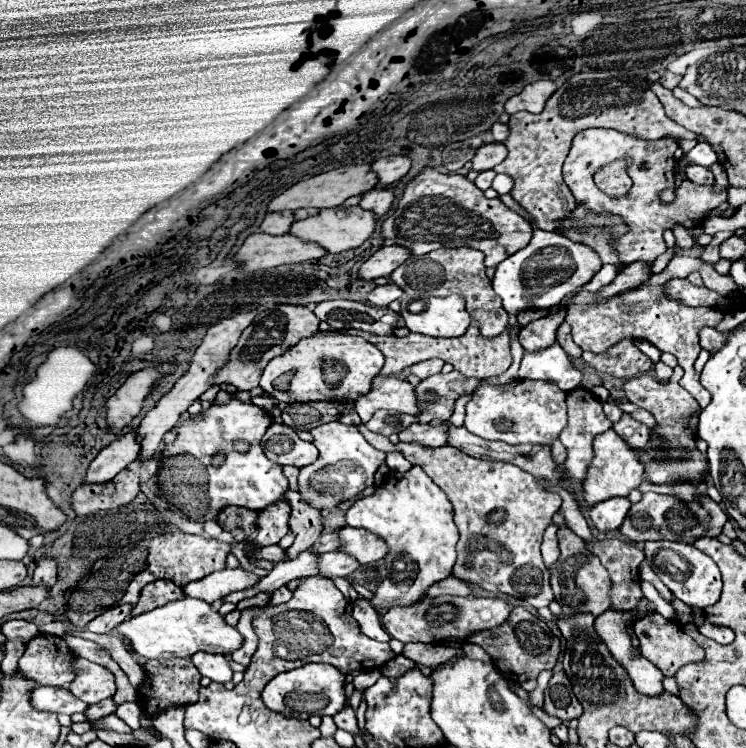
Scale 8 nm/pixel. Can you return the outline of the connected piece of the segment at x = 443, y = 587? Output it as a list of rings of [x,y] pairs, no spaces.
[[[448,576],[440,584],[434,584],[434,588],[428,590],[428,596],[442,596],[442,594],[452,594],[452,596],[470,596],[472,586],[456,576]]]

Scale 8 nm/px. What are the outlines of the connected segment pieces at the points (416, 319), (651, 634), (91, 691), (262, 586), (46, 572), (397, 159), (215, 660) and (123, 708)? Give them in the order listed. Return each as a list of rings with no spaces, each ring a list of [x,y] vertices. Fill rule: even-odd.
[[[458,294],[450,296],[431,296],[428,306],[422,314],[408,314],[406,310],[402,312],[404,326],[410,332],[418,332],[430,338],[460,338],[466,334],[470,326],[470,314],[466,312],[466,302]],[[424,322],[426,328],[430,324],[430,330],[424,332]]]
[[[660,614],[638,620],[636,636],[644,658],[648,658],[664,676],[674,676],[684,664],[704,660],[702,648],[684,634],[682,626],[664,620]]]
[[[80,658],[76,660],[76,680],[68,686],[68,690],[82,702],[96,704],[116,692],[114,674],[104,666]]]
[[[306,548],[304,552],[300,552],[290,562],[276,564],[276,568],[266,578],[262,578],[262,582],[254,588],[254,594],[260,592],[260,590],[274,592],[274,590],[278,590],[282,584],[286,584],[290,580],[316,576],[318,573],[319,556],[320,552],[316,552],[314,548]]]
[[[42,558],[36,566],[36,572],[34,572],[34,578],[32,578],[32,584],[38,586],[38,584],[46,584],[48,586],[48,596],[50,596],[50,590],[56,582],[56,574],[58,574],[58,568],[56,568],[56,562],[52,558]]]
[[[388,156],[388,158],[380,158],[372,164],[376,168],[376,174],[380,178],[380,182],[384,186],[394,184],[398,180],[402,180],[410,168],[412,168],[412,160],[408,156]]]
[[[198,652],[192,658],[194,666],[200,670],[200,674],[204,678],[208,678],[210,682],[218,682],[218,684],[226,684],[232,680],[232,670],[228,666],[228,660],[224,656],[212,656],[212,654],[204,654]]]
[[[135,701],[124,702],[124,704],[121,704],[115,711],[115,714],[123,720],[133,732],[141,727],[139,721],[140,713],[141,708]]]

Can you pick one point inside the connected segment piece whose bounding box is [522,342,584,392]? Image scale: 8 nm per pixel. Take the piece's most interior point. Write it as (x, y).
(552, 363)

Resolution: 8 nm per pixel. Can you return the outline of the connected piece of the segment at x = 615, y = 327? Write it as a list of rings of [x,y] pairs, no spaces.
[[[642,284],[634,290],[626,290],[624,294],[608,298],[602,304],[590,304],[594,296],[596,294],[586,294],[586,292],[576,292],[574,296],[570,296],[572,306],[568,310],[566,322],[570,324],[574,344],[578,344],[582,350],[600,354],[620,340],[646,340],[658,350],[674,354],[678,358],[678,364],[684,370],[680,386],[686,388],[702,408],[710,404],[712,394],[700,384],[700,378],[694,372],[694,362],[702,350],[698,342],[698,332],[700,328],[716,326],[722,320],[722,314],[718,310],[690,308],[690,306],[670,302],[664,294],[664,286],[652,288],[648,284]]]

